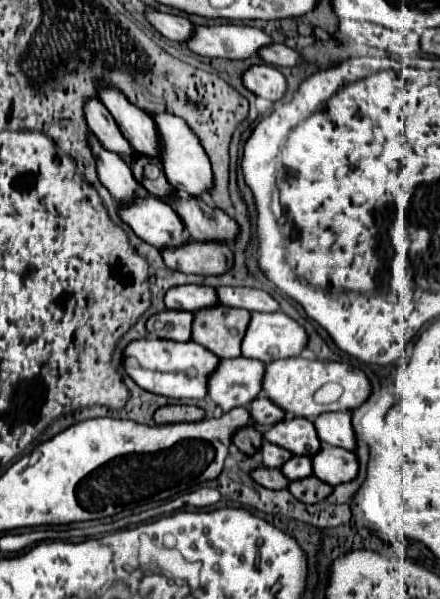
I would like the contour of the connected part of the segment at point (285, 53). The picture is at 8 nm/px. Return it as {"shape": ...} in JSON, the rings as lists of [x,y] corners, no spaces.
{"shape":[[[270,43],[268,47],[262,47],[258,51],[258,57],[262,61],[266,61],[268,65],[274,65],[274,67],[282,67],[282,65],[296,65],[298,63],[298,53],[288,49],[286,45],[282,43]]]}

